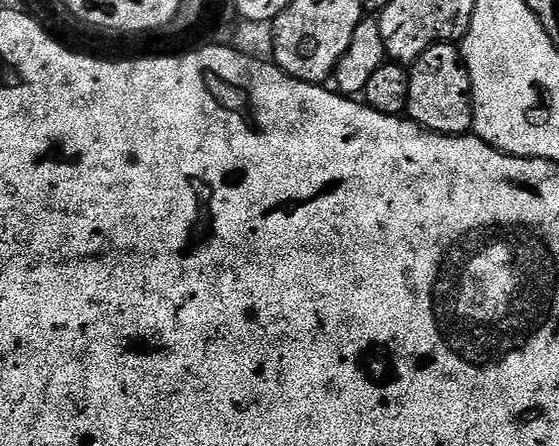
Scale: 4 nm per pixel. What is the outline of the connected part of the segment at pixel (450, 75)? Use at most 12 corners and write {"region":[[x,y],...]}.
{"region":[[445,42],[411,65],[407,119],[472,132],[470,74]]}

